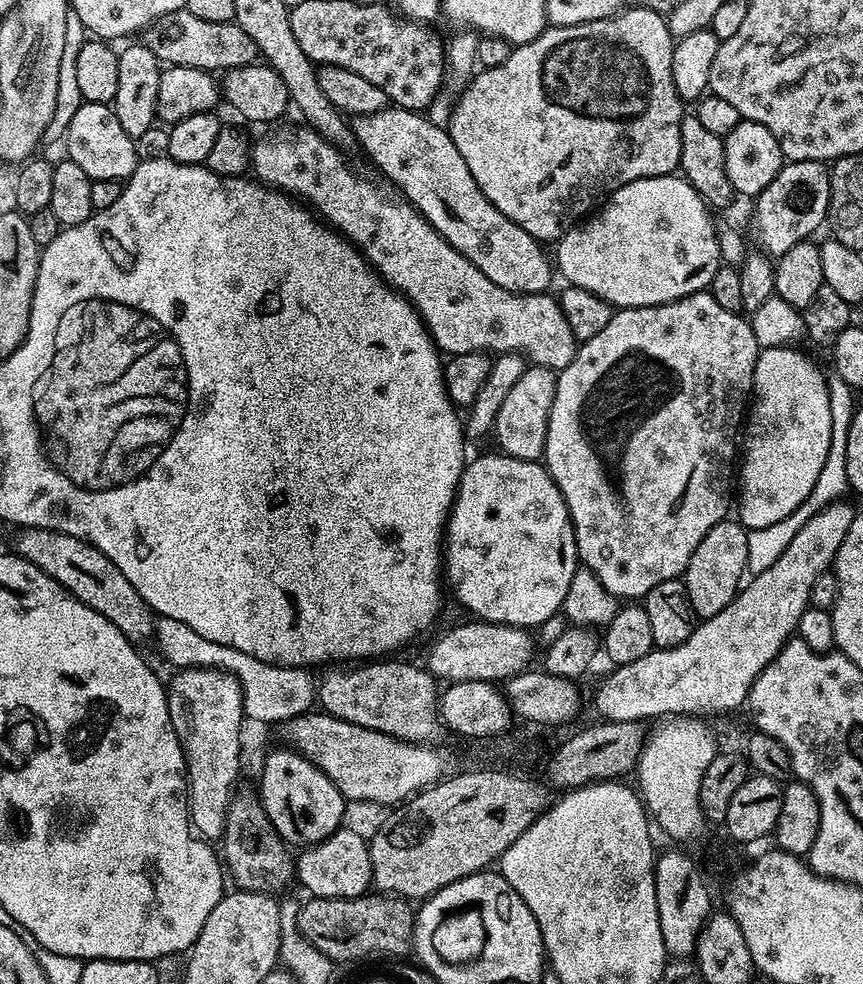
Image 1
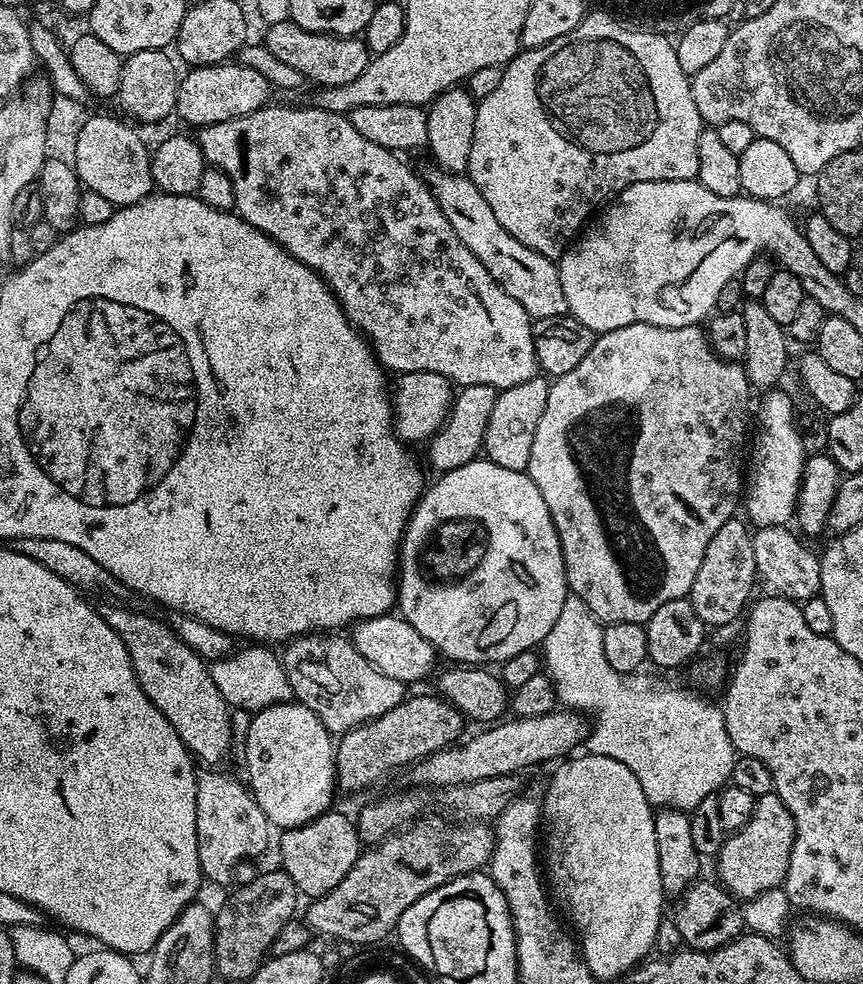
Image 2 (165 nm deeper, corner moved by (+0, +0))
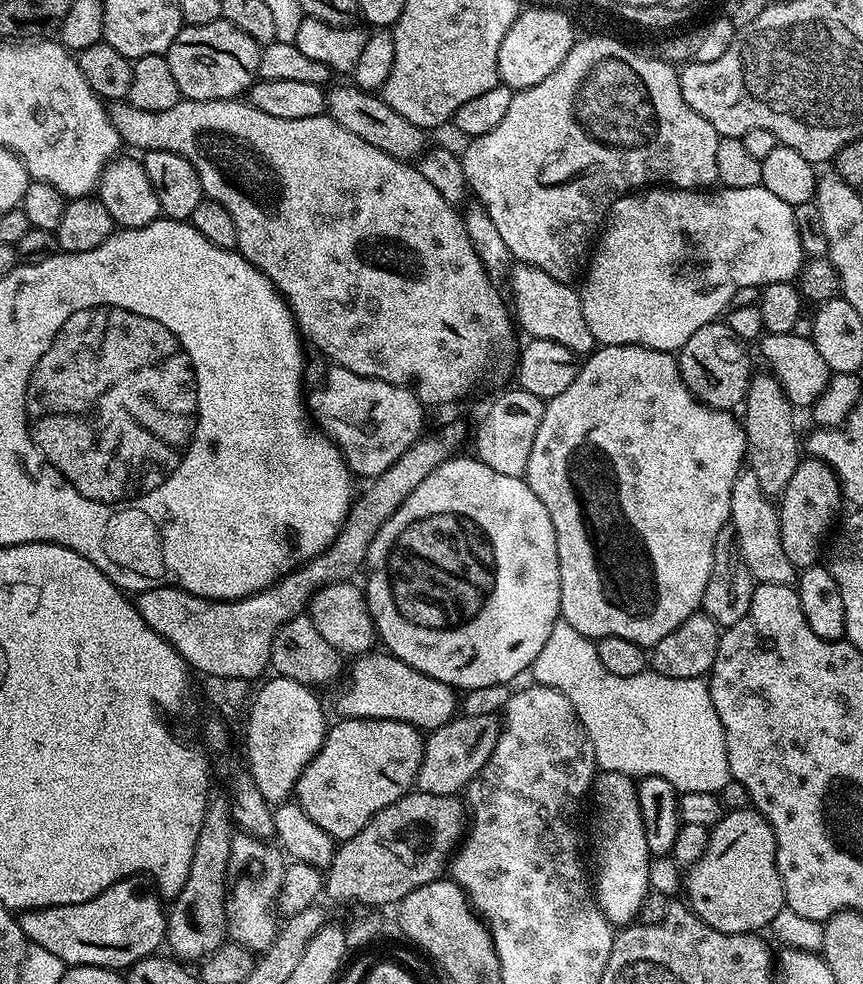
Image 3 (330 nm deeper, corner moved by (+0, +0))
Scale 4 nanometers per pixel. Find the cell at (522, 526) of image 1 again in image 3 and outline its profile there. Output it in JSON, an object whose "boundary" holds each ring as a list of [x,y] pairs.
{"boundary":[[[457,455],[442,466],[438,466],[422,482],[418,482],[418,490],[390,514],[390,518],[378,530],[374,542],[368,548],[366,573],[368,584],[364,601],[368,604],[370,618],[376,627],[379,643],[391,655],[396,656],[406,666],[426,674],[430,678],[438,678],[438,682],[446,682],[451,688],[467,690],[478,686],[511,685],[515,676],[529,671],[538,658],[542,646],[546,646],[546,638],[550,638],[550,630],[554,630],[560,614],[560,571],[558,570],[558,546],[554,538],[554,526],[550,522],[550,514],[546,514],[546,506],[538,502],[538,494],[530,490],[527,479],[498,474],[498,470],[490,470],[482,461],[471,455]]]}

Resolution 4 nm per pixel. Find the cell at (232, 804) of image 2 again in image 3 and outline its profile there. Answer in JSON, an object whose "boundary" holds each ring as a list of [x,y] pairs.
{"boundary":[[[243,834],[233,835],[230,846],[228,863],[230,883],[226,902],[228,935],[231,943],[240,944],[253,954],[267,950],[274,942],[278,931],[277,913],[274,909],[280,899],[286,856],[279,847],[271,848],[272,846],[269,841],[258,840],[254,836]]]}

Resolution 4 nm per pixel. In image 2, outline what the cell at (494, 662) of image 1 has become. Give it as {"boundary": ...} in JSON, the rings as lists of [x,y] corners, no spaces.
{"boundary":[[[399,614],[359,621],[351,629],[350,639],[358,654],[362,654],[362,658],[366,658],[374,670],[382,670],[382,674],[389,678],[398,678],[398,682],[405,686],[412,686],[415,680],[426,679],[438,661],[436,647],[426,642],[426,638],[422,638],[422,634],[418,634],[418,630],[414,630],[414,626],[410,626],[410,622],[406,622]]]}

